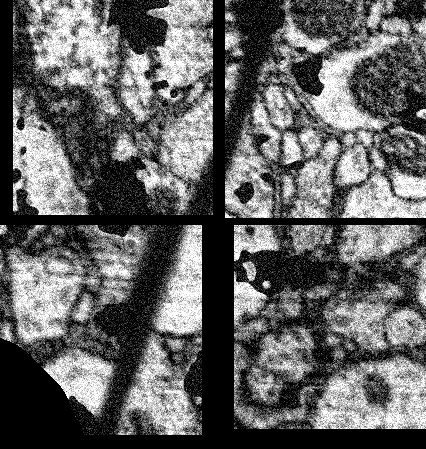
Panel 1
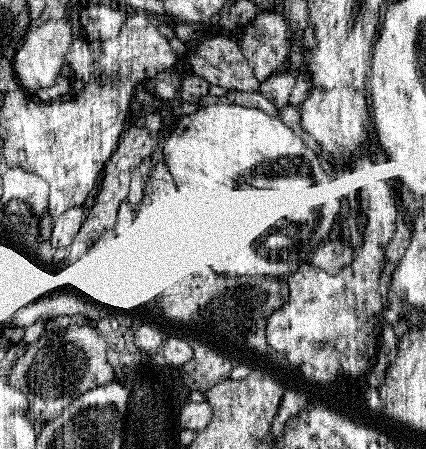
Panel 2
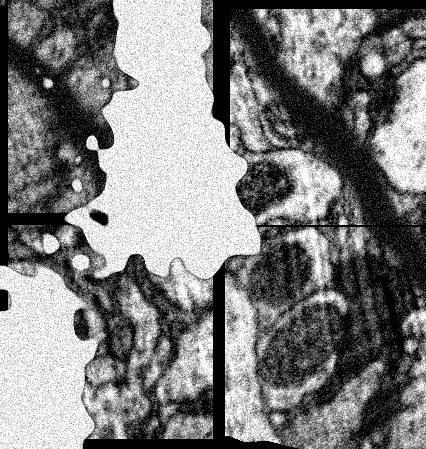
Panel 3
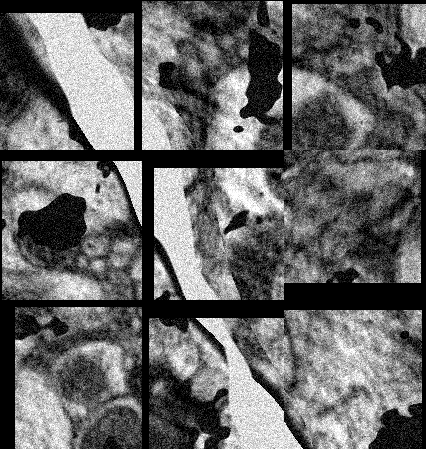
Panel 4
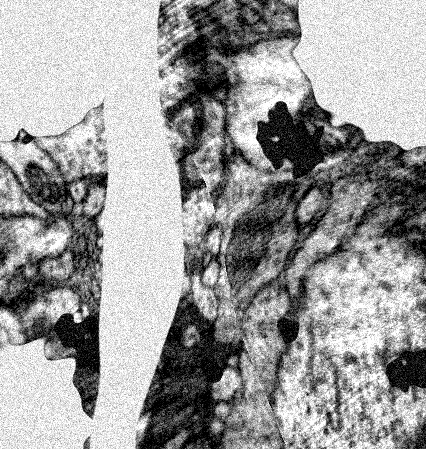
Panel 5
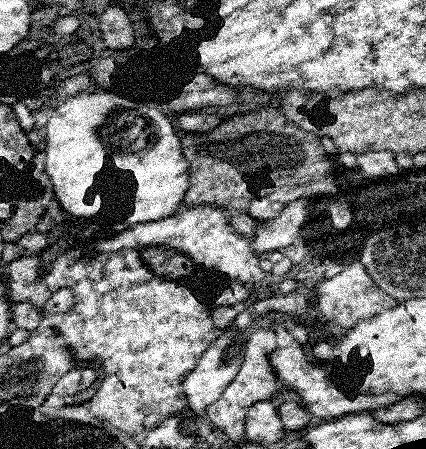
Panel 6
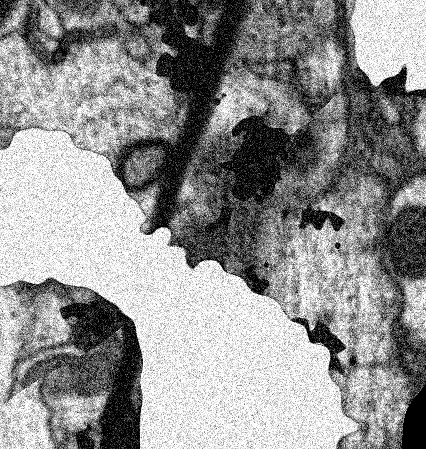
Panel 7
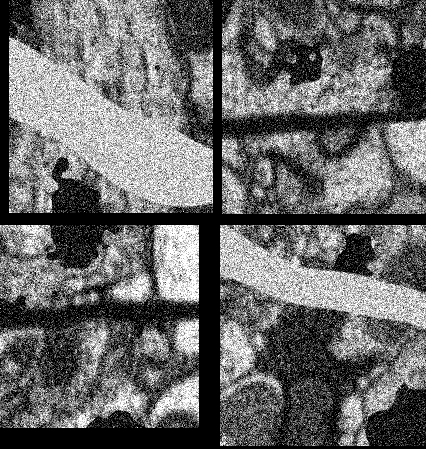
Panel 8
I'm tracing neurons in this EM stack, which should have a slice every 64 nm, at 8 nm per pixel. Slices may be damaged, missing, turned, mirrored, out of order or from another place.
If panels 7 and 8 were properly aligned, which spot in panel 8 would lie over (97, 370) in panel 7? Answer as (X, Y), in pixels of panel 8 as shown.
(255, 431)

